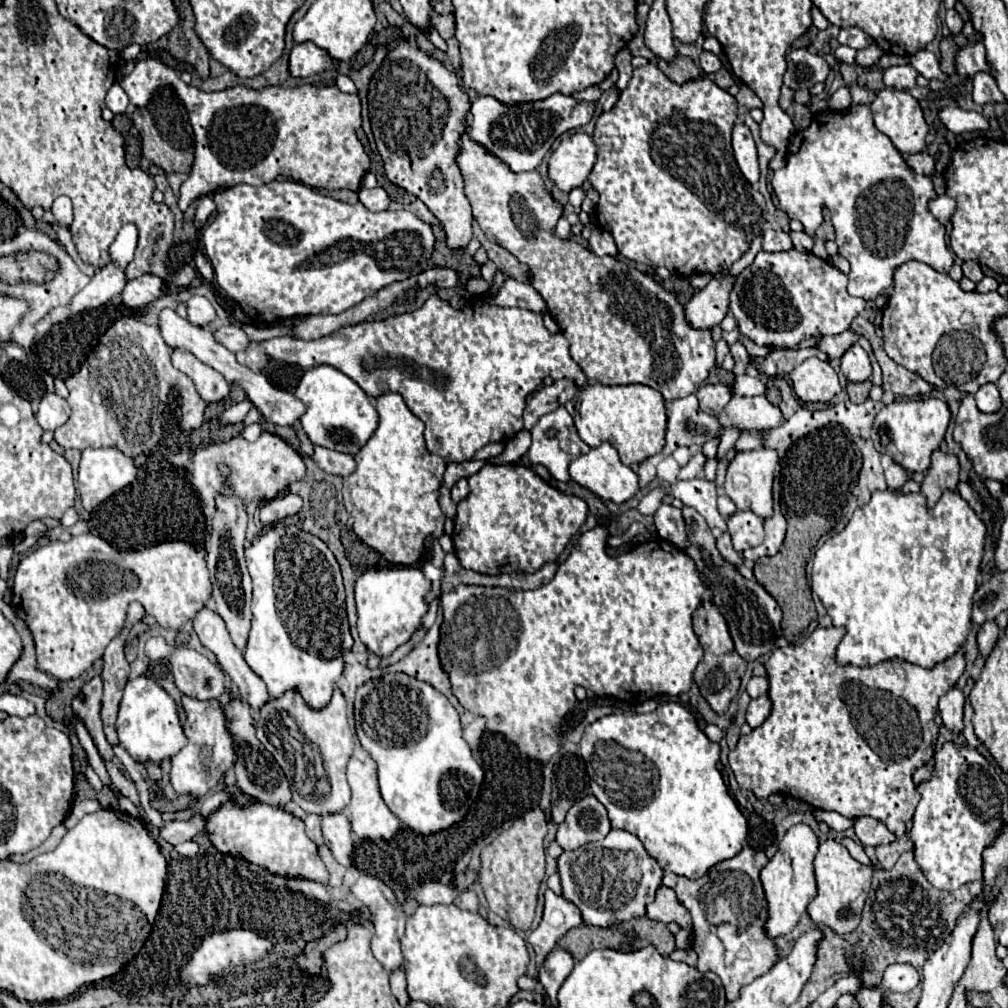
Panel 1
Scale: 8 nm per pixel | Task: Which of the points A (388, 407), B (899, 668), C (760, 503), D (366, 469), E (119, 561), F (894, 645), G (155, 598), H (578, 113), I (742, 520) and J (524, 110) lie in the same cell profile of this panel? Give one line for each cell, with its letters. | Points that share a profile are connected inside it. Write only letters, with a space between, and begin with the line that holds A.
A D
B
C
E G
F
H J
I

